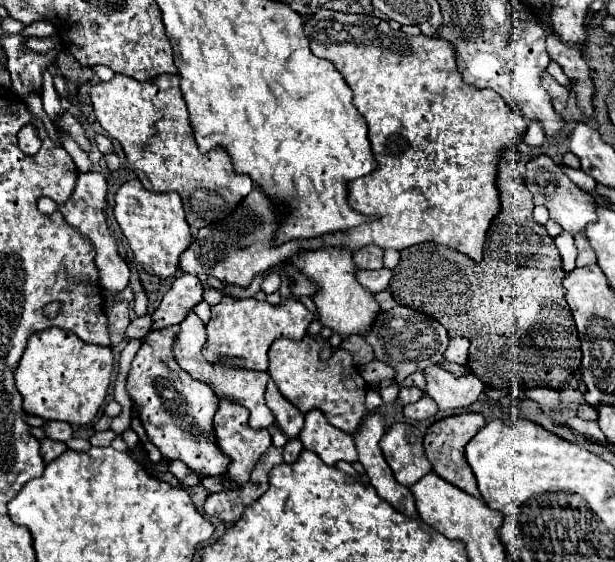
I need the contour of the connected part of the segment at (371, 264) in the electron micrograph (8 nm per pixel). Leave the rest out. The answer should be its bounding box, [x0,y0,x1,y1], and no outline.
[355,244,383,270]

